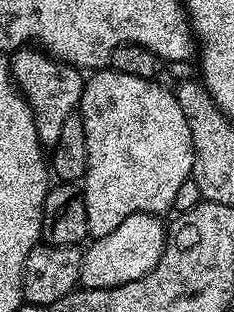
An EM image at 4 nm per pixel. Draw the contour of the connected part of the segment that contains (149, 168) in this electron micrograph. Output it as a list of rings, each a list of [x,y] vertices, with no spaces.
[[[99,69],[94,72],[83,84],[83,96],[79,98],[77,114],[83,118],[85,125],[85,141],[89,145],[89,161],[87,162],[87,173],[81,180],[83,196],[85,197],[85,213],[89,213],[88,236],[92,240],[105,237],[125,221],[133,213],[149,213],[150,215],[162,216],[175,203],[183,182],[191,179],[193,169],[193,137],[189,133],[189,121],[185,121],[185,113],[181,113],[181,105],[177,105],[174,90],[165,88],[155,79],[142,79],[141,77],[129,77],[129,73],[121,73],[110,69]]]

